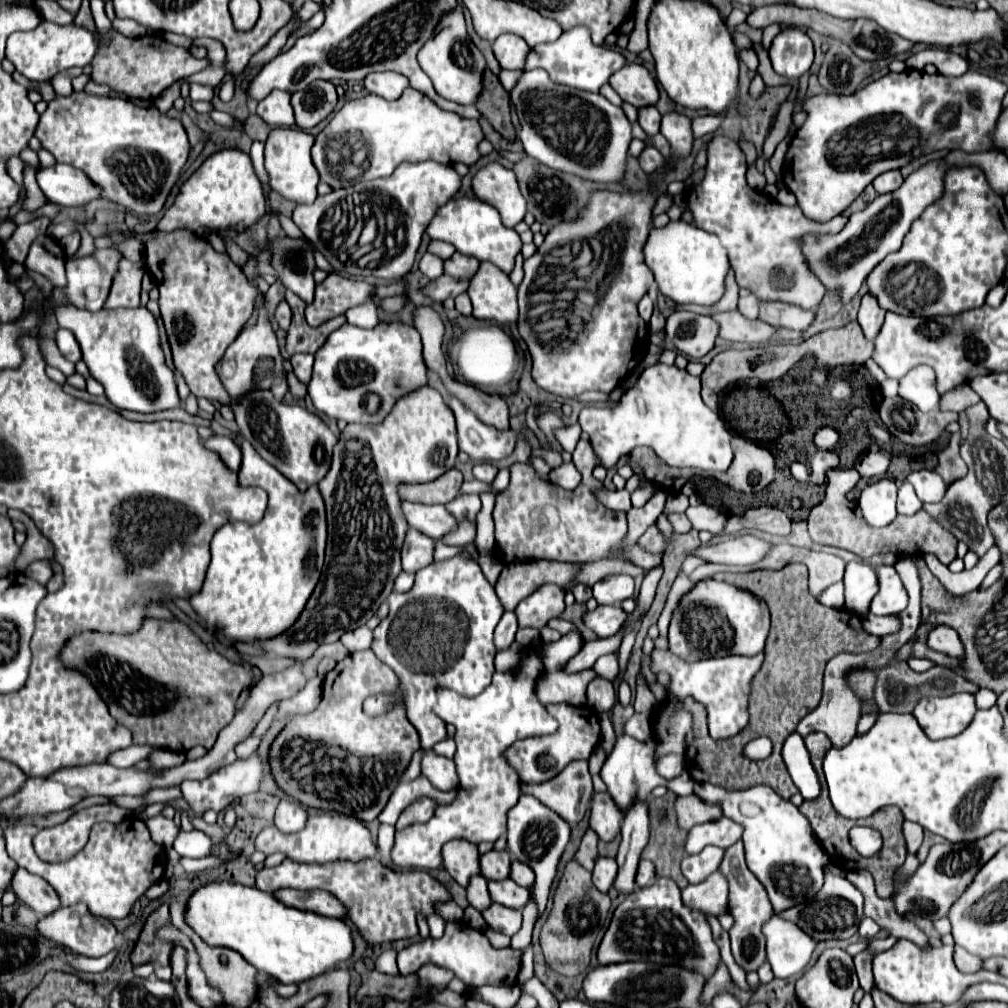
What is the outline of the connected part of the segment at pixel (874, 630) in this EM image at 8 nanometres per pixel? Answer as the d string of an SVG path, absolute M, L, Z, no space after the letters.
M866 614L864 630L874 636L888 636L898 632L898 616L874 616Z

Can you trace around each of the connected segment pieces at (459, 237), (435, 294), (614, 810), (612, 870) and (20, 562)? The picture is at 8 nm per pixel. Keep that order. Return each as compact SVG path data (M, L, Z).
M460 198L460 200L452 200L452 202L440 206L436 210L434 218L430 220L426 234L430 240L450 242L462 254L476 256L482 262L484 260L492 262L506 274L514 268L514 258L522 248L522 242L520 242L520 236L516 234L516 230L506 228L500 220L498 210L478 198Z
M448 274L432 280L426 288L424 294L430 296L436 302L444 302L446 298L456 298L460 294L464 294L470 286L470 278L452 278Z
M594 794L590 810L590 828L598 834L600 840L612 842L620 834L624 820L624 810L612 800L610 794Z
M598 858L596 862L596 868L592 872L592 880L594 880L594 886L600 890L600 892L608 892L616 880L616 872L618 872L618 864L616 860L612 858Z
M8 510L8 516L12 520L20 520L26 528L26 541L21 546L20 556L16 560L16 570L23 572L30 563L40 559L53 559L54 548L50 541L40 534L40 530L34 526L34 522L20 510Z

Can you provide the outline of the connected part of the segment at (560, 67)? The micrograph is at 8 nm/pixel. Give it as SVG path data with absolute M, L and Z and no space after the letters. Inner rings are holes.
M578 26L564 32L552 44L542 44L542 46L532 48L526 60L526 70L544 68L546 72L550 72L550 78L556 84L564 84L564 86L572 86L572 88L588 90L588 92L598 92L604 84L610 82L610 76L618 72L620 68L624 68L626 64L628 62L620 52L610 50L606 46L594 46L594 42L590 40L588 28Z

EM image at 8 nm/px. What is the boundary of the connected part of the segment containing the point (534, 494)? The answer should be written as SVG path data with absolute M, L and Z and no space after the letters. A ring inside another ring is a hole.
M582 438L577 443L572 453L572 462L582 474L582 482L574 490L564 490L552 482L542 482L536 478L536 472L530 468L530 464L514 464L510 468L510 486L496 496L496 506L494 506L495 524L495 546L502 554L502 560L506 563L513 561L527 560L574 560L574 562L598 562L607 559L616 552L618 548L623 548L624 555L635 565L641 567L641 562L651 563L652 566L661 563L664 551L658 556L652 555L643 550L638 543L631 548L624 548L624 537L627 533L627 516L624 512L612 512L604 508L596 496L594 490L602 486L602 482L594 480L592 470L600 464L596 454L592 452L590 440Z

